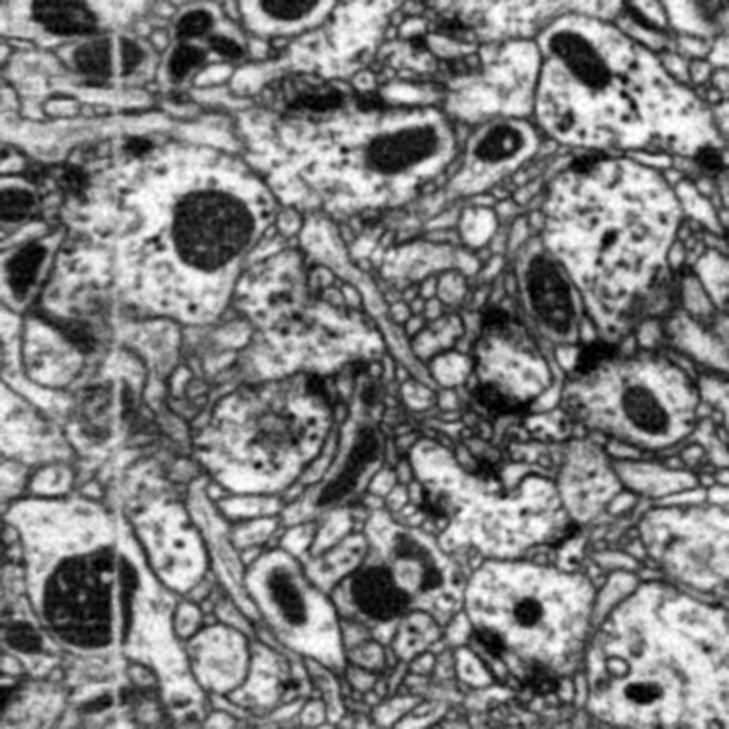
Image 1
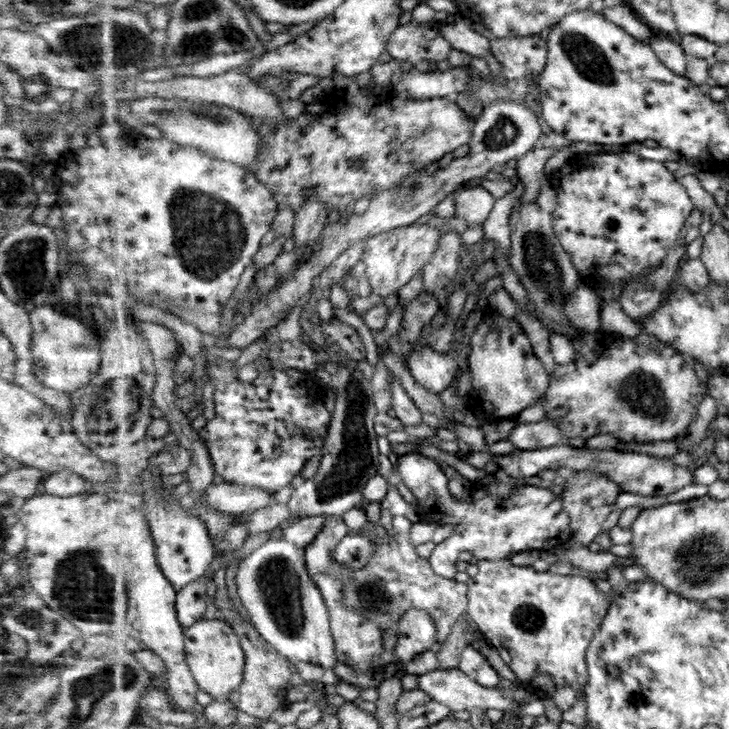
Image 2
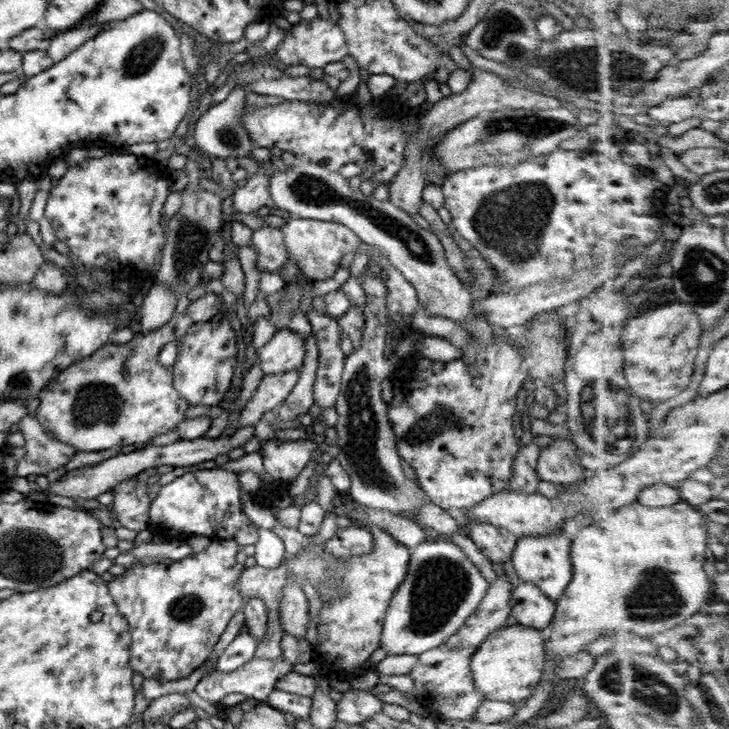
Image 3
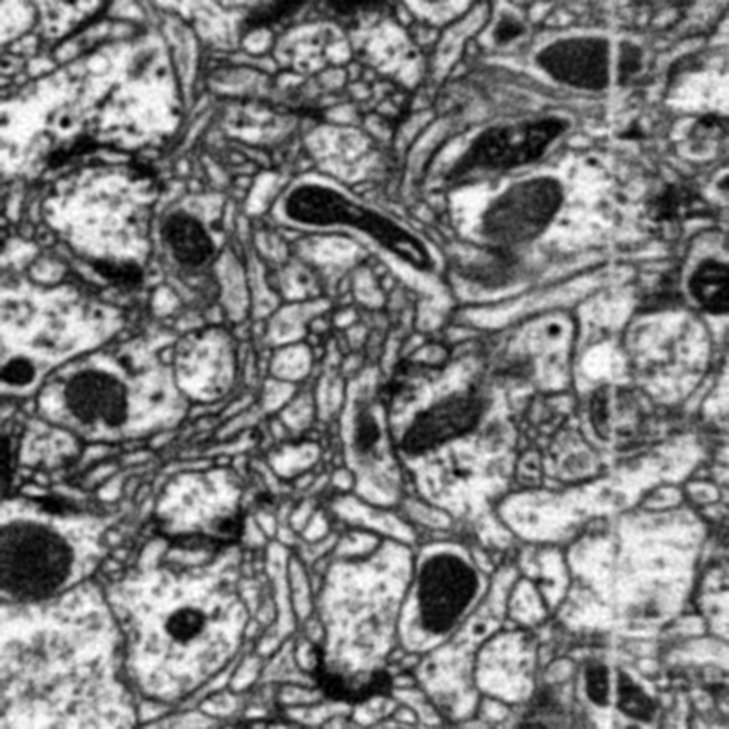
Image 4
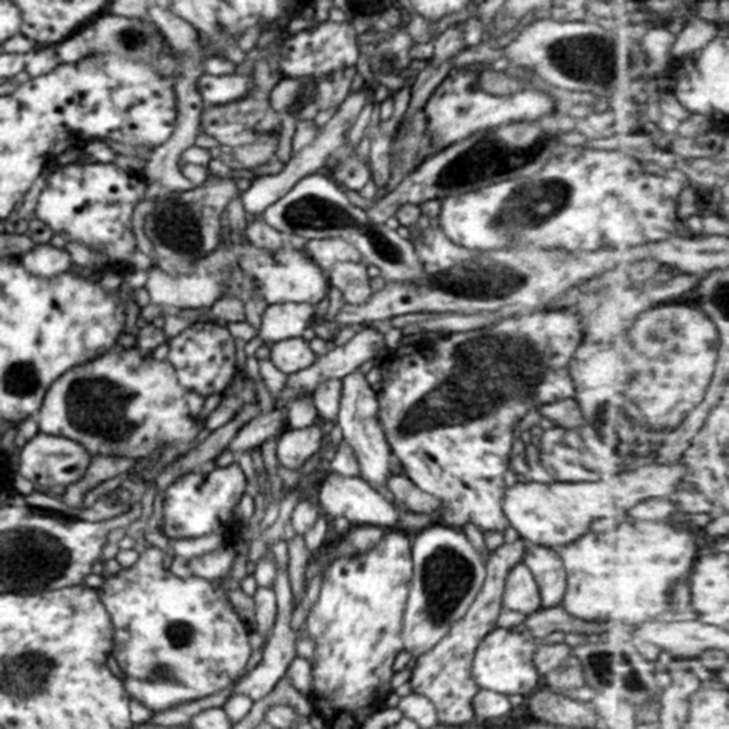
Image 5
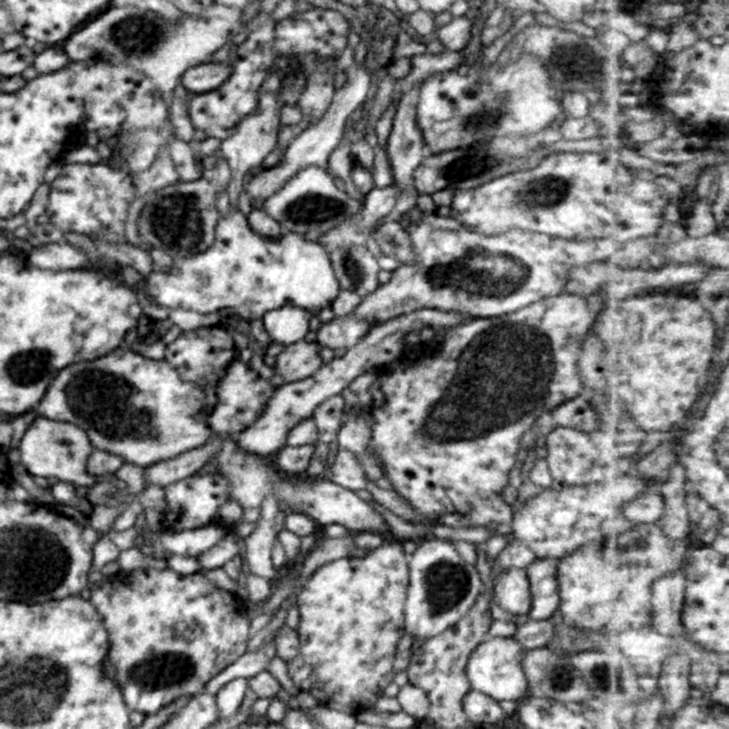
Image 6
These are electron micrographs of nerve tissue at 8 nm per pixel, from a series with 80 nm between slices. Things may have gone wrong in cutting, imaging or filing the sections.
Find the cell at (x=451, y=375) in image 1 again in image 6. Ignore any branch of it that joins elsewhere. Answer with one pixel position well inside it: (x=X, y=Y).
(x=298, y=362)

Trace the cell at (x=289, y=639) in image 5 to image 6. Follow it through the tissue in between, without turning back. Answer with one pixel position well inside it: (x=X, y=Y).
(x=249, y=663)

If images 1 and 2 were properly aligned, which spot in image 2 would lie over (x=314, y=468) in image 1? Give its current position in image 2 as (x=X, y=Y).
(x=309, y=463)

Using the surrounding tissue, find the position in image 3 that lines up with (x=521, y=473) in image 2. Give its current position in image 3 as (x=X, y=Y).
(x=195, y=461)

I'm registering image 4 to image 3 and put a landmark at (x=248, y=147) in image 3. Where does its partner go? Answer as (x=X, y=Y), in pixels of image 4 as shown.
(x=250, y=157)

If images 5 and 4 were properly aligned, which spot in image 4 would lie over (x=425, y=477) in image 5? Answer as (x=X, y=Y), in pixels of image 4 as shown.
(x=428, y=493)

